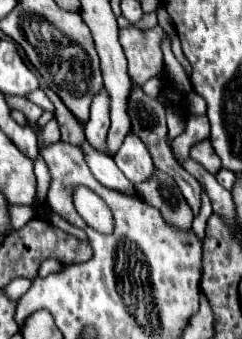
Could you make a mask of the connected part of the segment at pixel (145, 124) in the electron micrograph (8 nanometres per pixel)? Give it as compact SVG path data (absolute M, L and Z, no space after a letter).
M133 84L133 86L131 86L131 94L129 94L129 108L127 108L127 110L129 110L131 126L133 126L131 130L145 142L145 146L149 148L149 154L153 156L155 166L157 166L159 170L163 170L163 172L167 172L169 176L175 178L175 182L179 184L179 188L181 188L185 200L189 202L191 210L197 214L197 212L199 212L199 206L201 206L201 198L199 198L201 186L199 186L199 182L197 182L177 160L175 160L175 156L173 156L173 152L171 152L169 138L167 138L167 124L165 124L165 106L161 106L161 104L157 102L157 98L147 96L147 94L143 92L141 86Z

